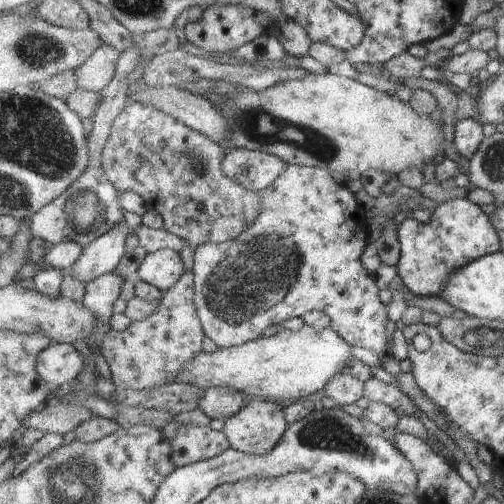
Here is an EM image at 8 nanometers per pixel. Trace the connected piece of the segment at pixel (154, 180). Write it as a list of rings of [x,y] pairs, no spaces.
[[[129,102],[127,108],[117,116],[113,123],[113,128],[109,135],[109,142],[107,142],[107,146],[105,146],[103,151],[103,166],[105,172],[107,172],[107,176],[110,177],[111,182],[113,182],[121,193],[124,191],[133,191],[140,194],[144,198],[149,211],[157,211],[163,216],[165,229],[177,236],[177,238],[188,242],[192,248],[197,248],[207,243],[224,243],[239,238],[259,218],[261,208],[263,208],[263,204],[261,204],[261,192],[249,191],[247,188],[243,188],[243,185],[237,184],[235,180],[227,177],[227,174],[223,172],[225,155],[224,150],[219,144],[212,141],[210,137],[197,132],[195,129],[189,128],[189,126],[177,120],[177,118],[161,112],[155,106],[151,106],[151,104],[145,104],[145,102]]]

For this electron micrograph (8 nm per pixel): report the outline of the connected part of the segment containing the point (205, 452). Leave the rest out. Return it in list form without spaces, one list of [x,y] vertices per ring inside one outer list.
[[[178,426],[171,442],[171,458],[175,466],[184,467],[195,462],[211,459],[231,448],[229,439],[223,431],[209,426]]]

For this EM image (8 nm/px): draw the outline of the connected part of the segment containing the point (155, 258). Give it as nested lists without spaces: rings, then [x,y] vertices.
[[[173,249],[147,253],[138,268],[141,279],[163,292],[173,289],[186,271],[183,258]]]

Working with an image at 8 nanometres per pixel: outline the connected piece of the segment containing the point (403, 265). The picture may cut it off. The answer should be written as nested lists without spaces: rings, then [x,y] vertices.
[[[464,197],[441,202],[428,221],[405,219],[397,227],[400,258],[395,266],[403,285],[415,296],[443,298],[443,286],[455,270],[481,256],[502,251],[502,239],[490,218],[481,206]]]

